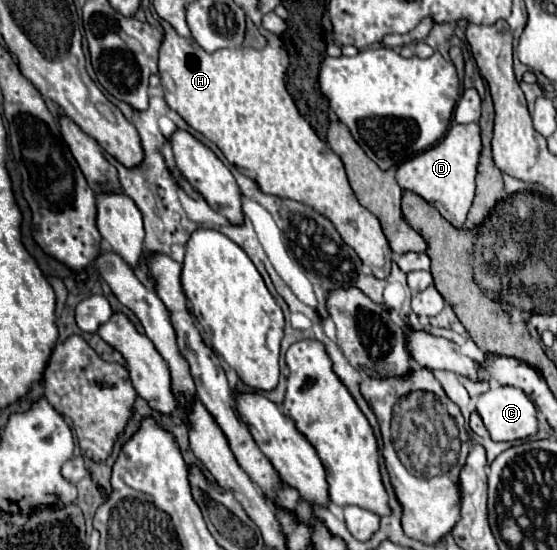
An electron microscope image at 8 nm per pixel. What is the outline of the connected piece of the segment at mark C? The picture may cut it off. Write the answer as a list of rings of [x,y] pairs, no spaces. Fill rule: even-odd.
[[[492,385],[486,393],[482,393],[476,401],[476,411],[482,417],[492,441],[514,441],[514,439],[526,439],[532,437],[538,431],[538,419],[536,419],[536,407],[526,397],[522,389],[508,387],[508,385]]]

